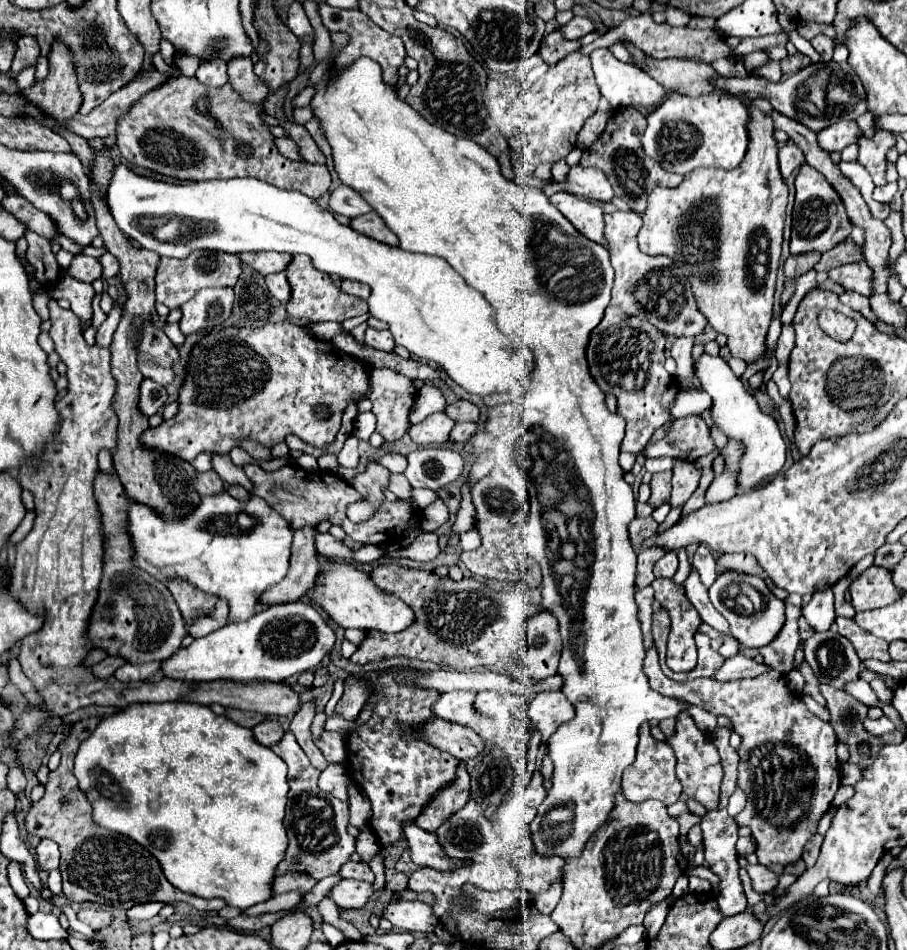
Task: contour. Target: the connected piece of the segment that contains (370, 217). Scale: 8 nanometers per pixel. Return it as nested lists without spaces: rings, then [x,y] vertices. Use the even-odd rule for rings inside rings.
[[[375,211],[351,219],[349,227],[355,229],[355,231],[359,231],[359,233],[363,233],[363,235],[367,235],[367,237],[373,237],[373,239],[377,239],[381,243],[387,243],[387,245],[397,245],[399,243],[399,239],[395,237],[395,233],[391,233],[385,227],[383,219],[379,215],[375,215]]]

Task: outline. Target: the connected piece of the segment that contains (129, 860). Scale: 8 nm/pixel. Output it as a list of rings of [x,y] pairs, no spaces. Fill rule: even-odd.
[[[89,717],[83,721],[77,721],[71,725],[69,735],[59,743],[59,753],[61,753],[61,765],[49,773],[49,781],[45,785],[45,795],[41,801],[31,803],[31,809],[27,811],[25,817],[25,829],[29,835],[37,835],[37,837],[49,837],[59,845],[61,851],[61,865],[59,871],[63,875],[63,895],[69,901],[75,903],[103,903],[107,907],[115,907],[115,909],[131,909],[137,903],[147,903],[147,901],[163,901],[163,903],[191,903],[197,909],[203,911],[219,911],[223,909],[227,903],[223,903],[223,899],[199,899],[197,895],[187,895],[183,891],[175,891],[175,887],[171,887],[171,883],[167,881],[167,877],[163,875],[163,869],[159,867],[159,861],[139,843],[135,843],[133,839],[113,833],[109,829],[103,829],[99,825],[93,823],[91,819],[91,805],[85,797],[85,793],[77,787],[77,779],[73,775],[73,757],[75,751],[79,747],[79,743],[89,735],[89,731],[99,723],[99,717]],[[67,797],[69,803],[61,805],[59,799]]]

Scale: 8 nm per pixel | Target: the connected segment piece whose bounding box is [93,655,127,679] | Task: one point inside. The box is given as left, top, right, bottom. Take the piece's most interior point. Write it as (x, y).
(107, 667)

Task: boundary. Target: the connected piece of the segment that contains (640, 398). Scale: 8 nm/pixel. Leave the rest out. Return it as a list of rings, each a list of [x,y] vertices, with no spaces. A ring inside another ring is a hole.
[[[607,307],[603,321],[591,331],[587,363],[595,383],[605,393],[613,393],[617,397],[617,413],[627,421],[621,451],[643,451],[653,431],[671,419],[669,409],[679,393],[675,377],[663,367],[665,335],[651,323],[635,319],[619,307]]]

